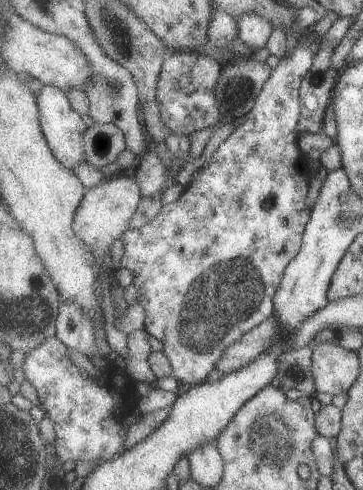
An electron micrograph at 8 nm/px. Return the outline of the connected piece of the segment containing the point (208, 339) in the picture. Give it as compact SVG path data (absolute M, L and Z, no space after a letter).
M303 34L298 40L297 46L290 56L279 60L278 66L275 67L274 73L265 83L264 89L261 91L259 98L256 100L255 106L248 112L246 120L242 125L237 127L220 144L218 149L211 157L210 162L197 174L186 190L183 190L179 198L167 203L161 208L154 219L146 225L135 230L126 230L122 237L124 243L124 254L121 258L122 268L132 270L135 274L134 285L137 287L137 301L142 304L146 312L146 328L148 334L160 340L164 346L165 353L171 361L173 367L173 376L177 377L183 388L198 385L208 380L211 371L216 369L217 361L221 355L228 349L229 345L238 341L245 336L251 329L263 324L269 317L274 314L275 305L274 298L276 292L280 289L285 269L289 263L301 252L304 242L304 232L306 226L312 217L312 208L307 204L307 196L309 196L309 182L312 176L306 170L311 166L305 153L299 148L299 132L298 122L301 114L301 97L300 86L307 71L313 66L313 52L320 46L313 40L313 36Z

